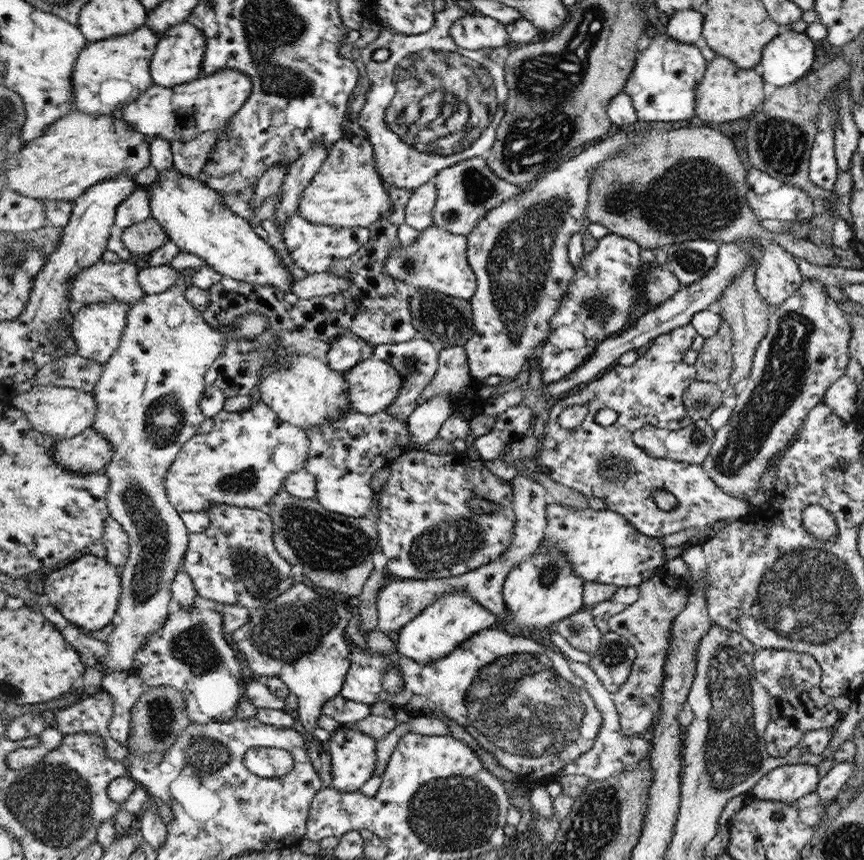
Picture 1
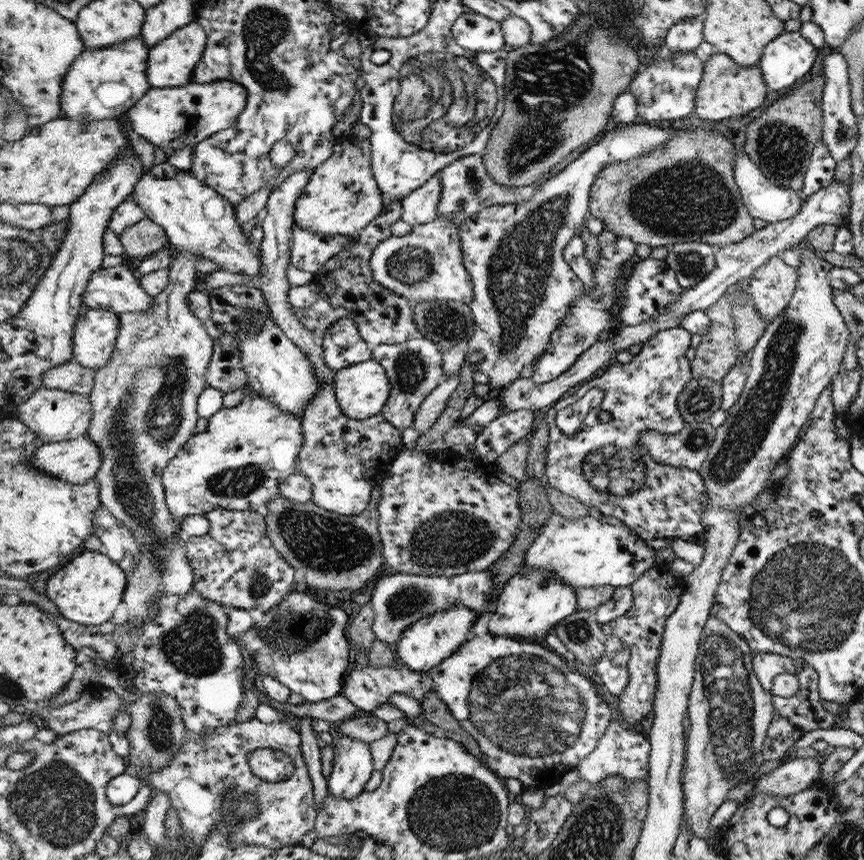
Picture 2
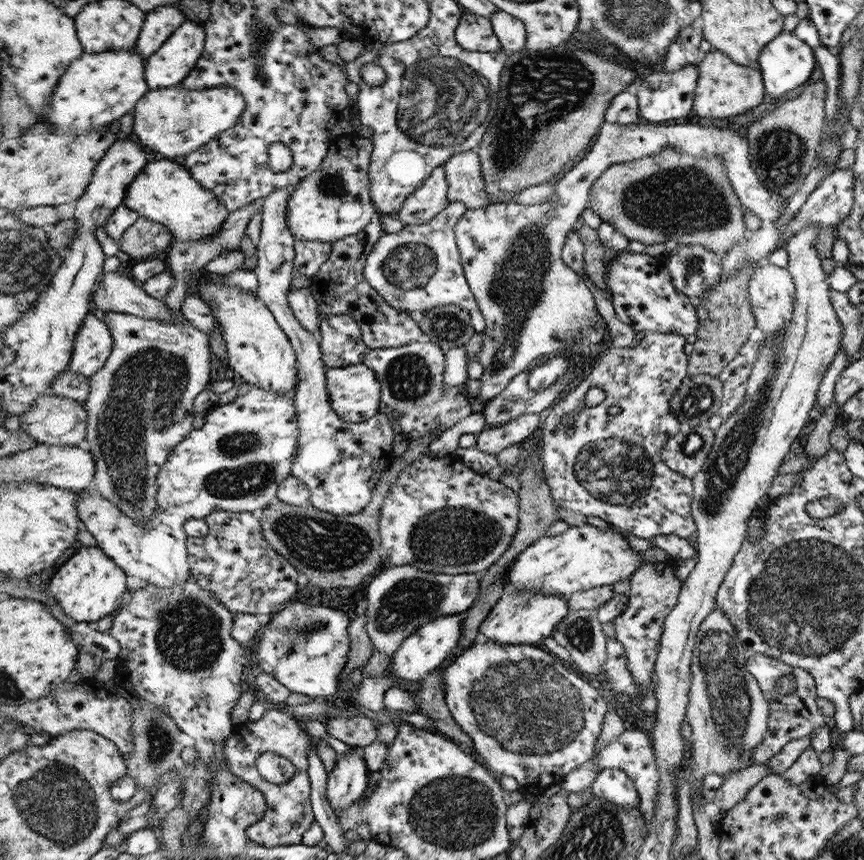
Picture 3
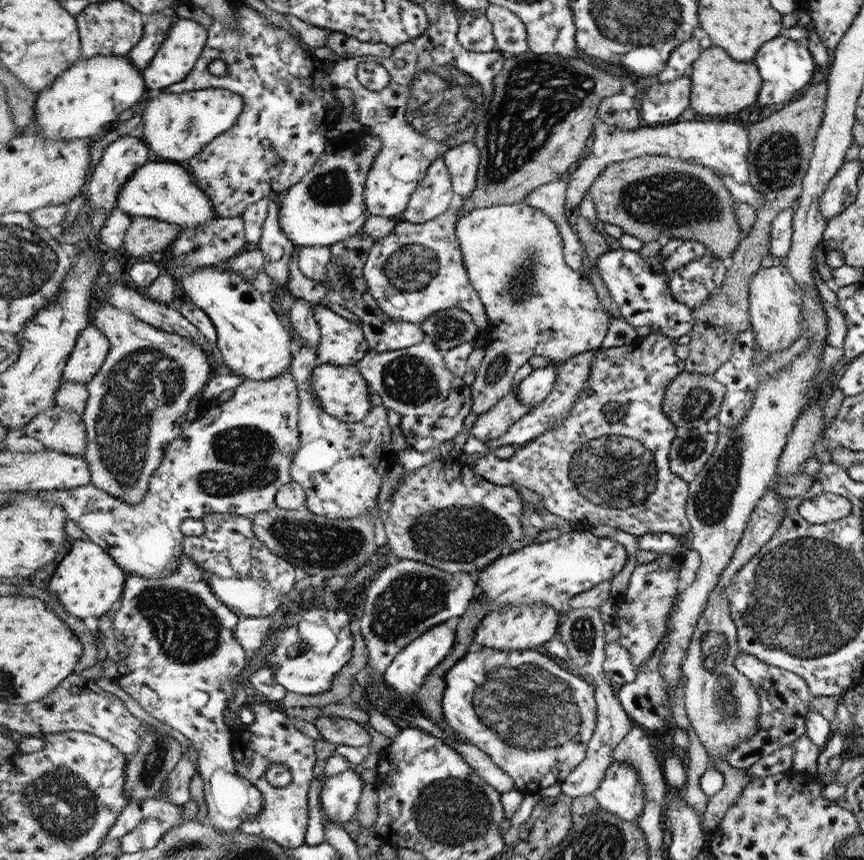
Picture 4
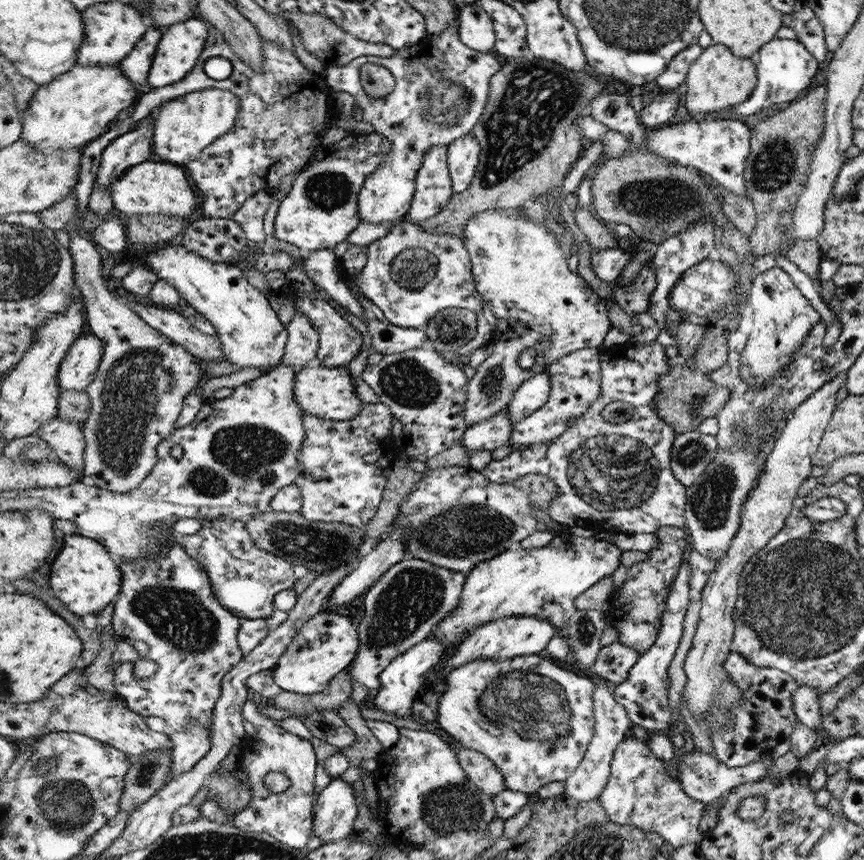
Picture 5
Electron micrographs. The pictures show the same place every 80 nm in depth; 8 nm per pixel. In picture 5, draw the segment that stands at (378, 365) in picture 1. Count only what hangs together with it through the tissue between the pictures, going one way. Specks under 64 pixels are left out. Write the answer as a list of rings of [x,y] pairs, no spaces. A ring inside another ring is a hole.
[[[307,365],[296,374],[294,391],[303,412],[323,417],[324,420],[350,420],[359,415],[363,408],[355,386],[352,386],[348,366],[328,368],[320,365],[314,368]]]

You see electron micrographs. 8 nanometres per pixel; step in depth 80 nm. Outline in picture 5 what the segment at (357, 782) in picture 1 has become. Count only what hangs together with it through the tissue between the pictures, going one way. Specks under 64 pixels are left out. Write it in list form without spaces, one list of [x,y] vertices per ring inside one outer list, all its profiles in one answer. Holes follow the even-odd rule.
[[[352,774],[331,780],[317,796],[314,833],[321,844],[352,837],[352,825],[358,816],[358,808],[351,784]]]

